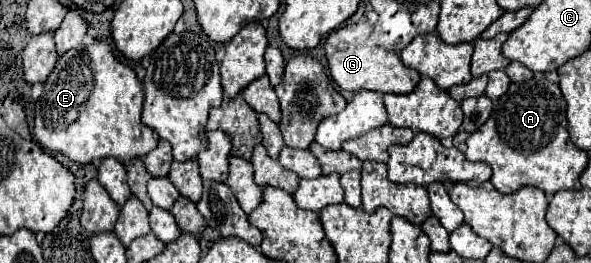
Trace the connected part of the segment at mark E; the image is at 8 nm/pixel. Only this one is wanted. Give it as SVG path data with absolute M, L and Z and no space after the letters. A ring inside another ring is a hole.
M94 41L90 47L72 49L66 55L58 57L52 75L44 83L44 93L36 103L34 135L38 143L50 153L62 153L76 163L92 163L104 157L114 157L126 165L132 159L142 159L148 155L152 149L156 149L158 143L158 139L154 139L154 131L150 127L144 127L140 121L142 103L144 89L136 79L136 73L112 55L112 49L106 41Z

